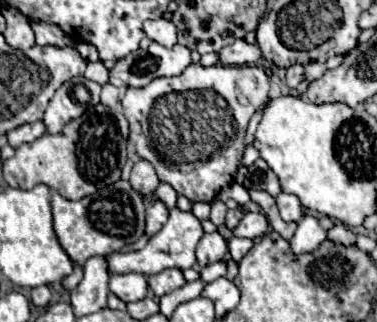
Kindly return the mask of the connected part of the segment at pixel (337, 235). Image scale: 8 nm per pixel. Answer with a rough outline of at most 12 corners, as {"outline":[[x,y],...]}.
{"outline":[[343,224],[327,232],[333,244],[353,246],[357,236]]}

